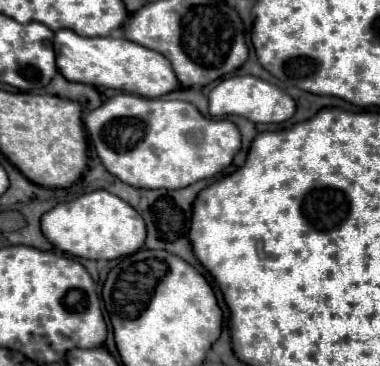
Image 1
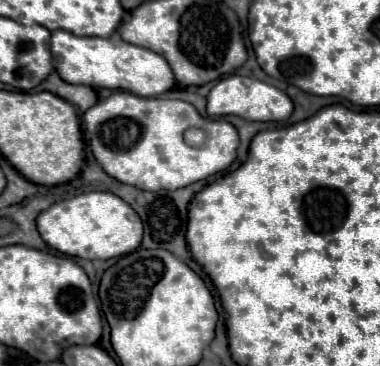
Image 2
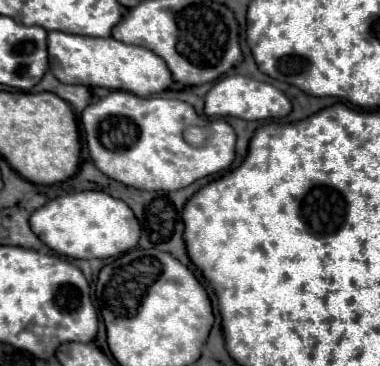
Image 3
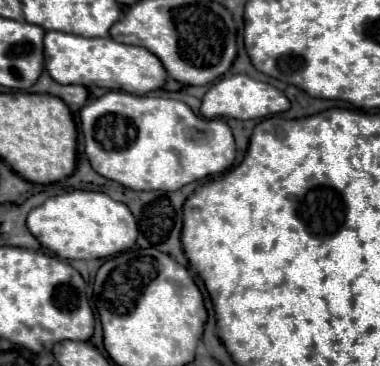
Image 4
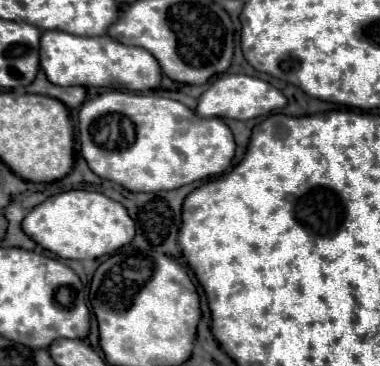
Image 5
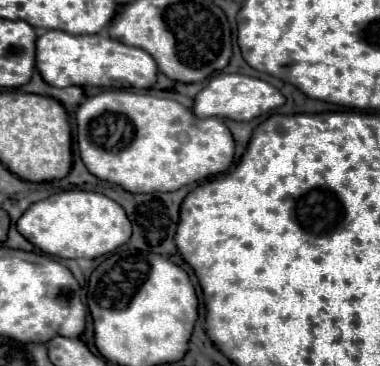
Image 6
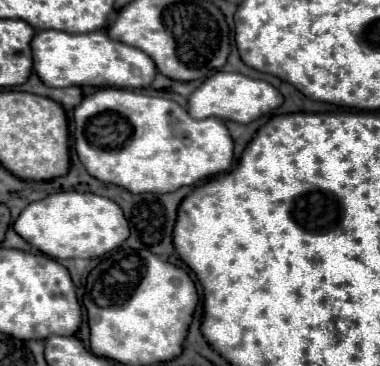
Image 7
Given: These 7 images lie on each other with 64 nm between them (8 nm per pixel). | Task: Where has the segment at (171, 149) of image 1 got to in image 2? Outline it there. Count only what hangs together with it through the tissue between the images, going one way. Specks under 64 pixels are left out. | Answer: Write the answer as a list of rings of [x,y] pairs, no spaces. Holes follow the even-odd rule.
[[[114,92],[104,102],[88,108],[82,122],[90,138],[92,154],[104,172],[140,190],[178,190],[226,170],[236,158],[236,128],[226,120],[202,118],[184,100],[140,98],[130,92]],[[188,128],[200,130],[202,138],[188,144],[184,140]]]

